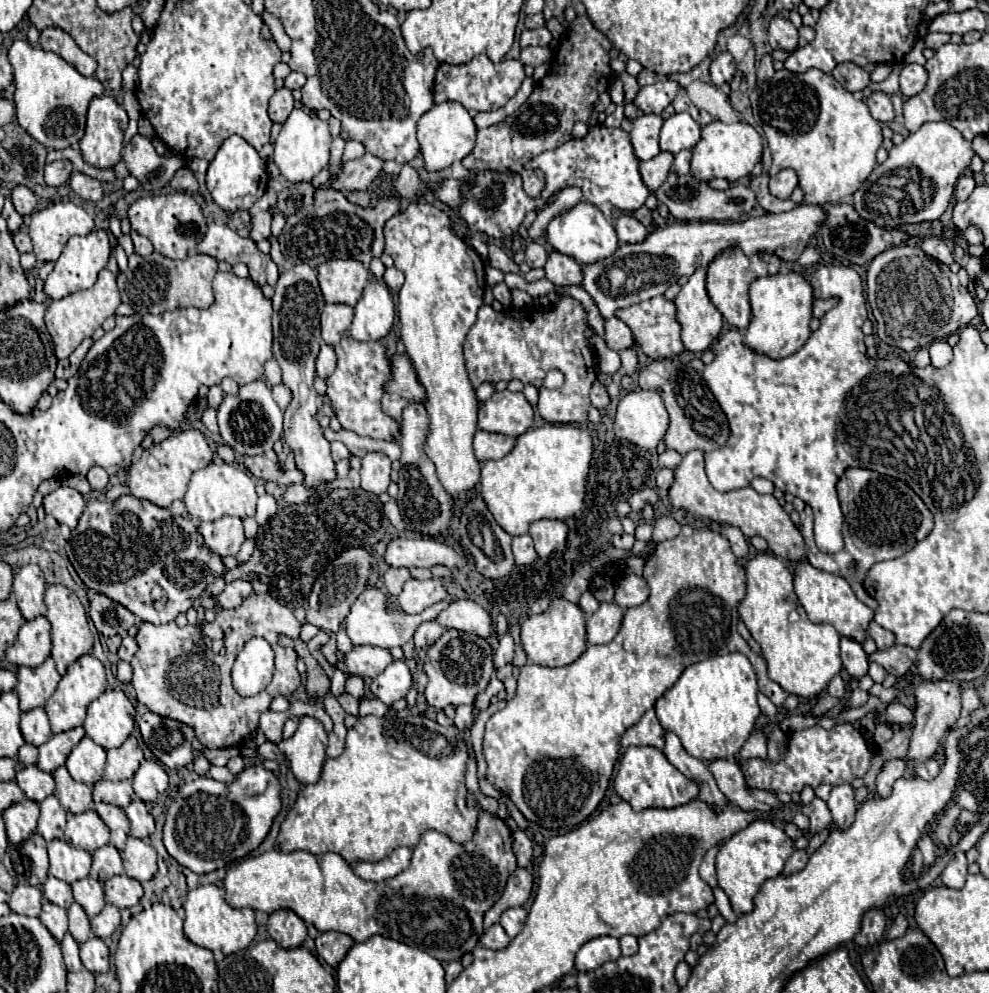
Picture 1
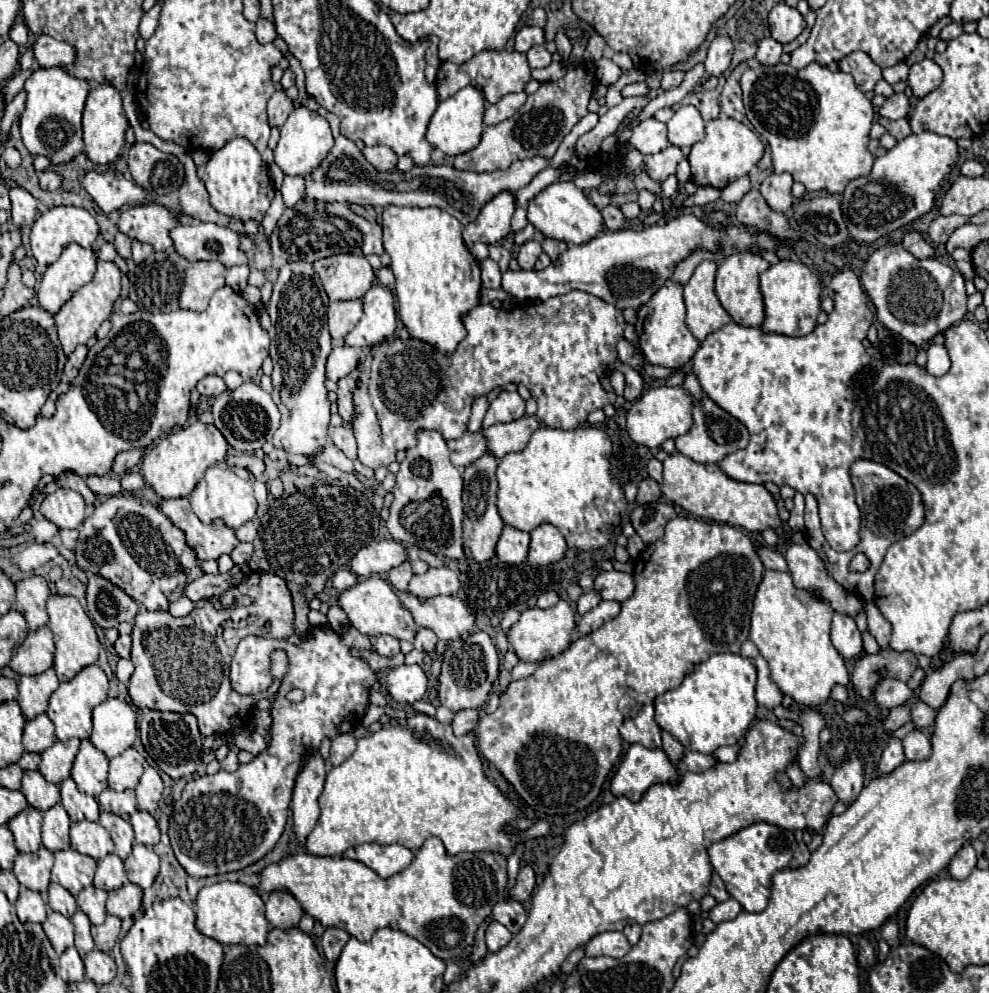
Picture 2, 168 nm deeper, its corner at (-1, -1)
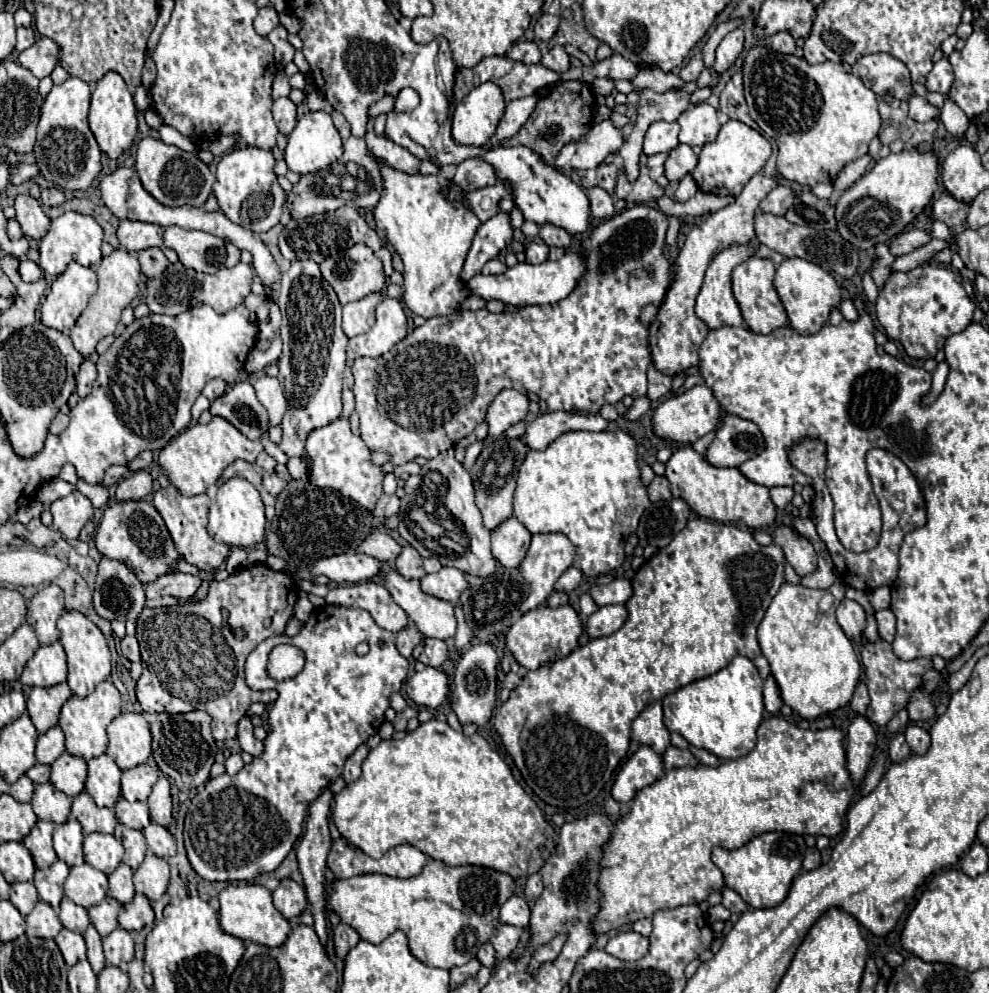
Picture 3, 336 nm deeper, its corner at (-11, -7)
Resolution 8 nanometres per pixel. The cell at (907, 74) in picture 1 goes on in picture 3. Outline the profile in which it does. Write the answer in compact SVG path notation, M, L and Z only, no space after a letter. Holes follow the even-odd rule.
M943 57L941 61L935 63L933 71L929 73L925 87L929 91L937 91L937 93L943 93L945 95L945 93L949 93L951 85L953 85L953 67L951 67L949 59Z

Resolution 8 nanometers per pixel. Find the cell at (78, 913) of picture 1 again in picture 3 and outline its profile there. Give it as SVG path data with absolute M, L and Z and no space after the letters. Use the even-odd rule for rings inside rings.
M91 925L87 931L85 931L85 943L87 943L87 959L93 967L93 971L99 975L105 967L105 957L103 957L103 947L101 947L101 937L99 933L95 931L95 927Z

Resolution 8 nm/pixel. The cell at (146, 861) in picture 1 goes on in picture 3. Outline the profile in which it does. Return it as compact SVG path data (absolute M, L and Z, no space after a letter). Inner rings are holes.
M147 853L143 865L133 875L135 891L145 895L149 901L157 901L163 897L169 885L169 865L161 857L153 857Z

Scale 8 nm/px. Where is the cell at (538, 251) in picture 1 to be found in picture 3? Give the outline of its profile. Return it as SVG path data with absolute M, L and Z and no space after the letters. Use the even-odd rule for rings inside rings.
M533 241L527 245L525 249L525 255L527 255L527 263L543 263L547 259L547 253L549 253L549 247L543 243L543 241Z

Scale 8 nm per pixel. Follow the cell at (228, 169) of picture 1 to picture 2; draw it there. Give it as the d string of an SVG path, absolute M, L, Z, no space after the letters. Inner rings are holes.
M243 137L229 141L225 147L221 147L219 151L215 151L211 155L211 159L205 167L203 183L209 191L211 205L217 211L237 217L241 221L245 221L245 219L261 221L275 195L271 177L267 173L267 165L261 161L259 151Z

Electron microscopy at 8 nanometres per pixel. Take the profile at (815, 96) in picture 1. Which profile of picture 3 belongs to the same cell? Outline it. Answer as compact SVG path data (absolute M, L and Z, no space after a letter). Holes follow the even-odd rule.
M753 45L743 57L743 89L749 105L749 117L765 131L769 139L775 139L779 147L777 171L787 181L795 181L799 185L813 187L819 181L835 179L849 161L867 153L869 141L877 137L881 127L875 93L841 63L823 61L809 65L805 59L783 55L769 45Z

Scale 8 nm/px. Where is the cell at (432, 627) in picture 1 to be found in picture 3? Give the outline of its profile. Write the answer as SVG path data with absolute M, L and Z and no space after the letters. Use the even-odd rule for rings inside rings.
M425 639L425 651L423 651L423 663L431 667L441 667L447 659L447 645L441 639Z

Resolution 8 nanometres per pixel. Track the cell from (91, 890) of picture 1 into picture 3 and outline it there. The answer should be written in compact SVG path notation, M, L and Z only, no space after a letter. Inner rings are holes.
M107 897L101 905L95 905L89 909L89 919L101 937L107 937L113 929L119 927L117 923L119 909L121 905L117 905L117 901L113 901L111 897Z

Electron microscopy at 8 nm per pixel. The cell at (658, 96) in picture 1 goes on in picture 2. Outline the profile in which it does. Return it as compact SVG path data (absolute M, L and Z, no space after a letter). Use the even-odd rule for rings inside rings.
M665 71L663 81L661 81L661 89L669 91L669 89L679 87L681 81L683 81L683 77L685 77L685 73L681 73L681 71Z

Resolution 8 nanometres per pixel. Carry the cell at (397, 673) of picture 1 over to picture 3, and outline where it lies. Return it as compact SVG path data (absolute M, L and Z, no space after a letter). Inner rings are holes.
M425 667L405 681L405 691L417 705L435 709L445 703L449 693L449 681L441 669Z

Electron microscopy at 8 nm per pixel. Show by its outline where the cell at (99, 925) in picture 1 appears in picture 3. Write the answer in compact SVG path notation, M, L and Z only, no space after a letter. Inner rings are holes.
M115 929L111 935L103 939L103 949L105 949L105 959L107 963L119 967L121 963L133 961L133 937L125 929Z

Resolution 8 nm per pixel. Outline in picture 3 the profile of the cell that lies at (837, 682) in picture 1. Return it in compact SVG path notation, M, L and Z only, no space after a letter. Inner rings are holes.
M859 683L857 689L855 689L855 695L851 699L851 707L855 713L865 713L869 705L869 693L867 693L867 685L865 683Z

